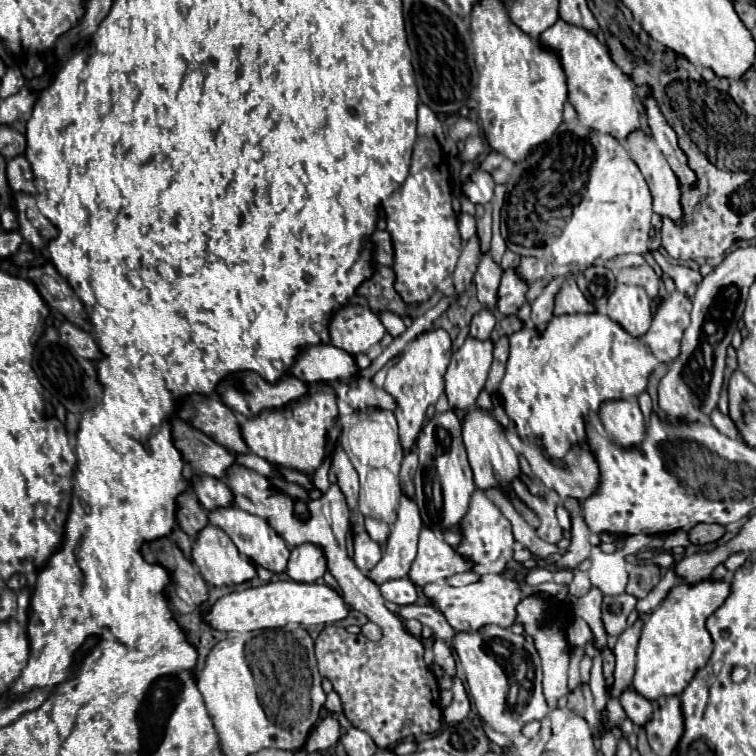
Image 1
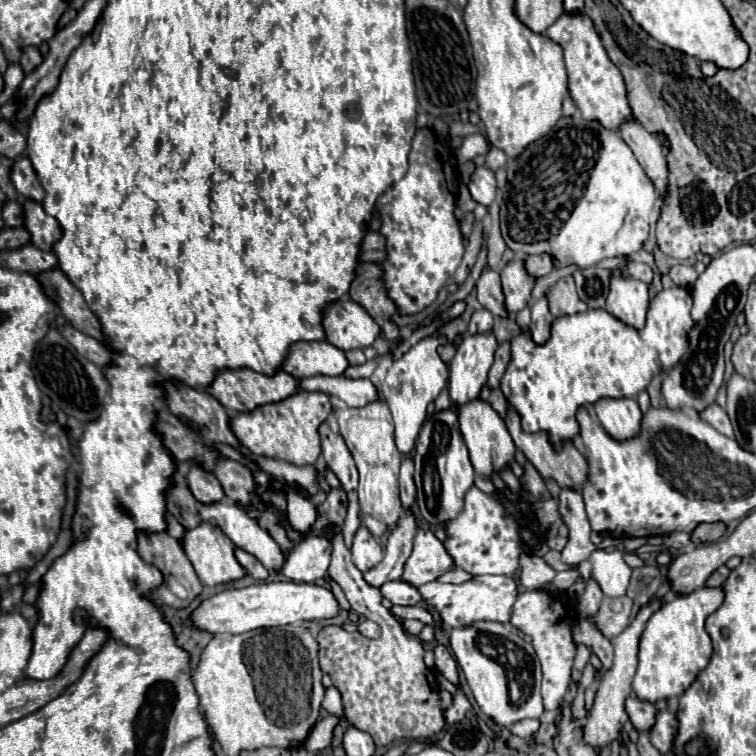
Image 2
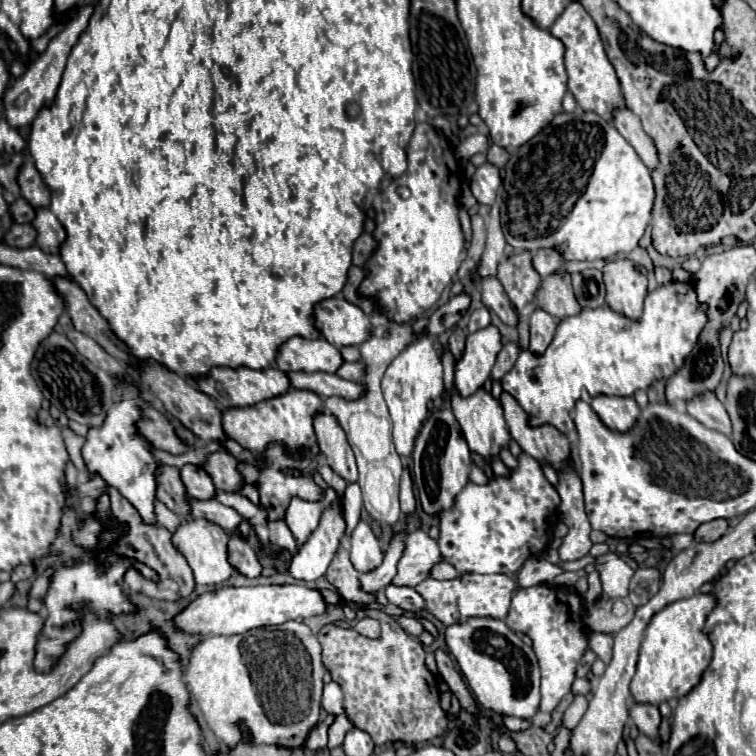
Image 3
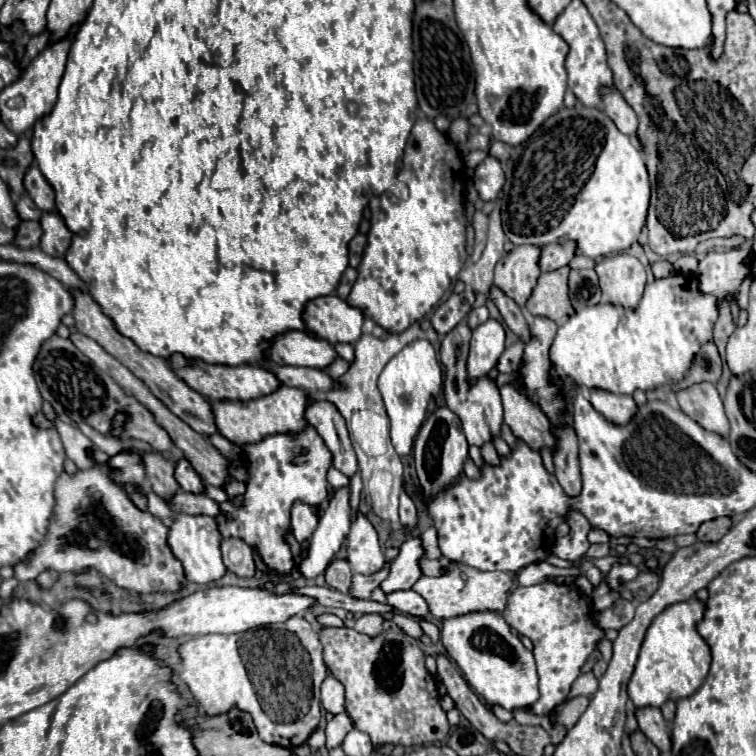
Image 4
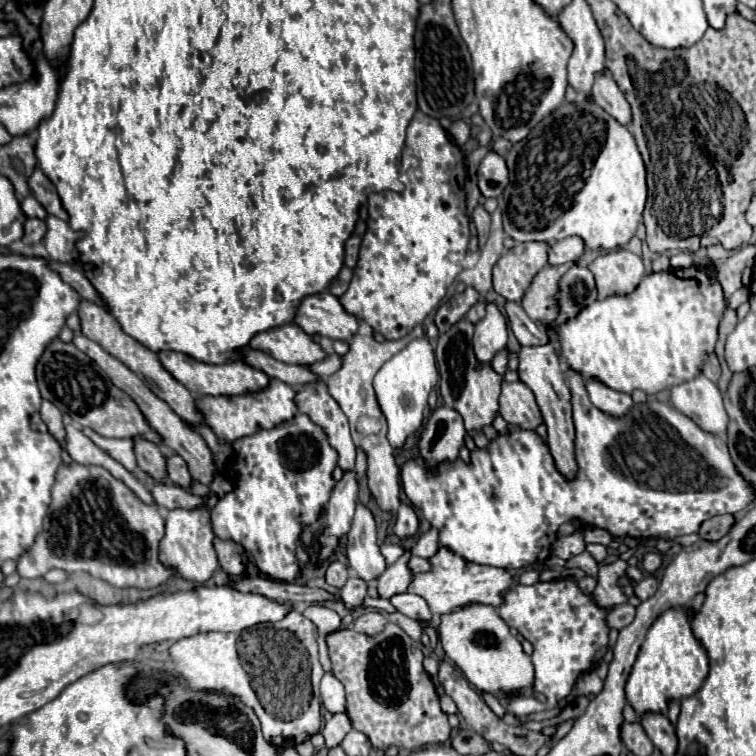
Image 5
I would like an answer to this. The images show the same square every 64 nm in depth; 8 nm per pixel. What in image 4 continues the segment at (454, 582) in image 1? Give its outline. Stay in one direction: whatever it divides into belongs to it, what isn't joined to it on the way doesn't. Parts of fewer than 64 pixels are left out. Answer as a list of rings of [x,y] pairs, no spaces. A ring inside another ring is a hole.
[[[420,560],[420,570],[424,576],[438,576],[444,574],[444,562],[442,560]]]

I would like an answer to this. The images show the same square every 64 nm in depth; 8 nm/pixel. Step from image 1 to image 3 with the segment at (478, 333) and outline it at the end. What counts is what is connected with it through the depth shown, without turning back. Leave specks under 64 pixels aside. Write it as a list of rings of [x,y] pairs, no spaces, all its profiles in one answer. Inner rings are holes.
[[[478,308],[470,314],[470,322],[468,322],[468,332],[476,332],[480,328],[486,328],[490,324],[490,312],[488,308]]]

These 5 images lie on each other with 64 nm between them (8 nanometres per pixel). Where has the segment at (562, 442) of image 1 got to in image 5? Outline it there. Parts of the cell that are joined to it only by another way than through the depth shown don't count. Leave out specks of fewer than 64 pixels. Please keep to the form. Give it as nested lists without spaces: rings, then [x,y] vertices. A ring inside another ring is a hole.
[[[670,268],[670,270],[664,270],[664,272],[652,272],[652,274],[646,274],[644,280],[640,280],[640,284],[636,286],[636,292],[630,292],[628,296],[608,296],[604,300],[596,300],[588,308],[584,308],[574,320],[568,320],[566,324],[562,324],[560,326],[562,342],[560,342],[558,350],[566,358],[570,368],[578,370],[584,378],[598,378],[602,384],[606,384],[606,386],[610,386],[618,392],[626,392],[626,394],[630,394],[636,388],[640,388],[646,394],[658,394],[666,388],[672,388],[672,386],[682,384],[686,380],[692,380],[700,374],[700,368],[704,366],[704,360],[708,358],[710,352],[714,352],[714,344],[718,340],[718,324],[724,316],[726,306],[728,306],[728,300],[724,298],[724,290],[722,290],[720,282],[712,280],[704,268],[676,268],[676,270]]]

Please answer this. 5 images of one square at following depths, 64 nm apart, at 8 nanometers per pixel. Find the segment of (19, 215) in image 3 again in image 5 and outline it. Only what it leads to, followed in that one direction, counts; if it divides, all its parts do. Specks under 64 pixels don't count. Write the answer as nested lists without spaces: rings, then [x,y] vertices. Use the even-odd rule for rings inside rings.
[[[32,194],[22,200],[22,210],[24,210],[24,214],[28,218],[46,218],[48,216],[48,212],[44,210],[44,206]]]

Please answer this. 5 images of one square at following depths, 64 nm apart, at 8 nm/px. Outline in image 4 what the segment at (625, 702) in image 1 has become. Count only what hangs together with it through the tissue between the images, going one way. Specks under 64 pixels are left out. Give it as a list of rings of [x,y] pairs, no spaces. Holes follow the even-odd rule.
[[[640,708],[636,710],[640,730],[660,748],[660,752],[668,754],[672,750],[672,740],[668,732],[668,724],[658,708]]]

